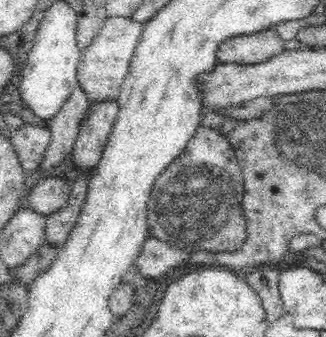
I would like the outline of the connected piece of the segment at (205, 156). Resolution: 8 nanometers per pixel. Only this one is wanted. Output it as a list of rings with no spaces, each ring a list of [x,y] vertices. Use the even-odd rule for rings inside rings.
[[[200,124],[184,151],[155,179],[147,207],[149,233],[152,238],[190,254],[207,250],[212,253],[209,260],[212,263],[216,261],[215,254],[238,251],[248,239],[242,212],[244,192],[243,175],[228,136],[219,128]]]

